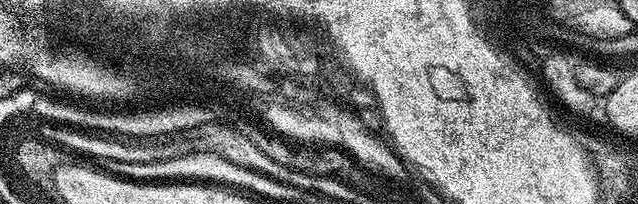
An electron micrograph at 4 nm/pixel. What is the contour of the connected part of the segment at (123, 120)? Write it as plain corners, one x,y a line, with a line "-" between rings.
28,88
17,89
18,93
18,118
29,116
40,116
44,122
57,123
62,126
77,127
92,132
105,132
124,138
154,139
160,136
167,136
170,133
187,132
209,123
210,114
202,108
188,106
180,110
146,110
136,114
100,114
80,110
68,104
54,102
48,97
38,94

